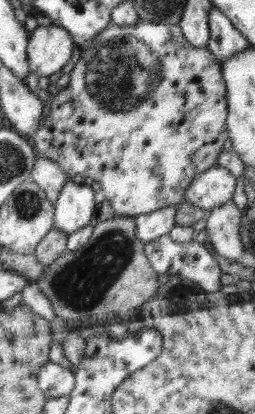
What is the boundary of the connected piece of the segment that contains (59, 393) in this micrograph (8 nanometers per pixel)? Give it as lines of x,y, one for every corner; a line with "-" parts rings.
46,362
37,375
38,387
49,398
65,397
74,387
74,373
60,364

